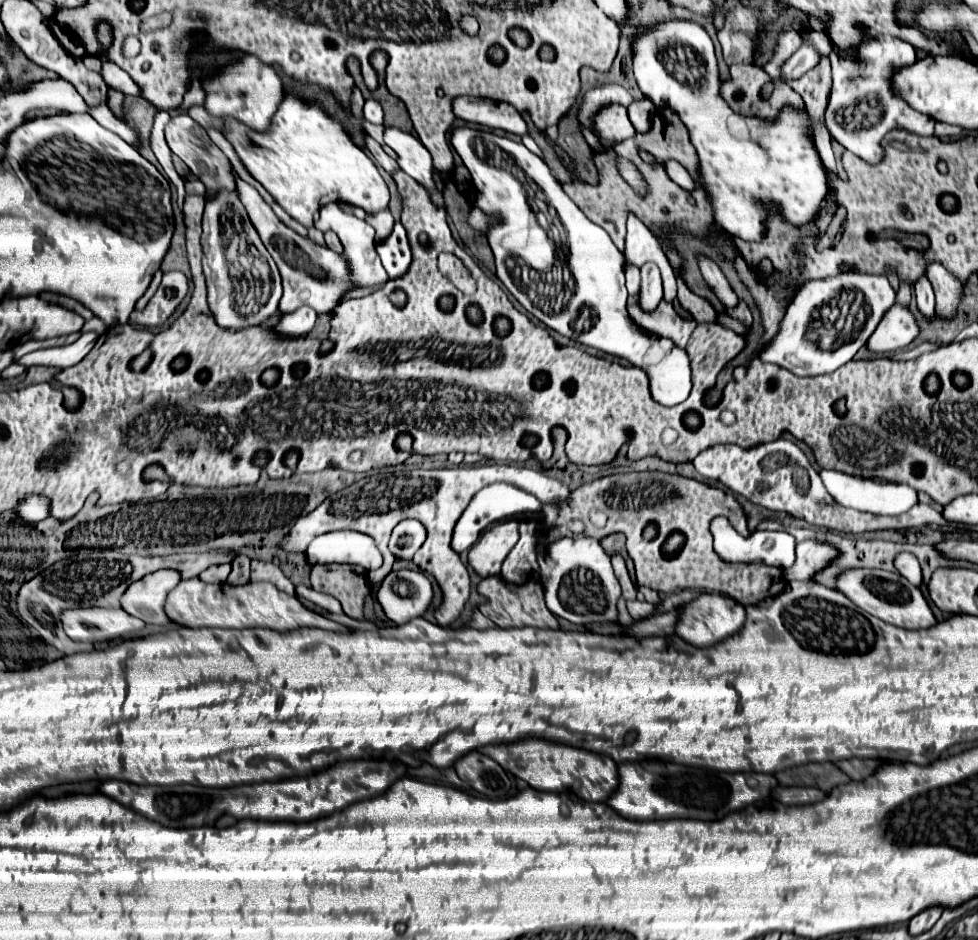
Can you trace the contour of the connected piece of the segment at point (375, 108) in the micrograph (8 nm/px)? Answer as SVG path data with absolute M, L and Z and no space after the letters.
M368 99L366 101L366 105L364 105L366 109L366 119L370 121L370 123L378 123L378 125L382 125L382 107L380 107L380 103L376 101L376 99Z

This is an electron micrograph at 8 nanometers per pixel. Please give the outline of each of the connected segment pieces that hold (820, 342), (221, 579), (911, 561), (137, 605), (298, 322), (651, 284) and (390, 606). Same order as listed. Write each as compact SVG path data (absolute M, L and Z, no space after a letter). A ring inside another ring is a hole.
M844 273L844 275L838 275L838 277L830 277L830 279L822 279L822 281L810 281L810 283L806 283L806 285L802 285L800 287L800 291L794 295L794 299L790 301L790 305L788 305L788 309L786 309L786 315L784 315L784 319L780 321L780 329L778 329L778 333L772 337L772 341L760 351L760 359L762 361L766 361L766 363L776 363L776 365L780 365L780 367L784 367L784 369L788 369L788 371L792 371L794 375L798 375L798 377L814 377L814 375L826 375L826 373L832 373L832 371L836 371L836 369L832 369L830 367L830 343L832 341L836 341L836 331L838 333L856 333L856 335L862 335L864 339L866 339L866 335L870 337L872 333L874 333L874 329L878 327L878 323L880 323L880 319L884 317L884 313L892 307L896 303L896 291L890 287L890 283L888 283L888 279L886 277L882 277L882 275L860 275L860 273Z
M222 563L222 565L212 565L206 571L202 571L200 579L206 583L226 583L226 577L230 575L232 565L230 563Z
M898 553L894 559L894 567L898 569L898 573L902 577L906 577L910 583L920 585L922 583L922 573L920 573L920 565L918 559L912 553Z
M156 571L140 581L132 583L120 597L120 605L126 613L154 625L168 625L170 619L164 611L168 591L180 581L176 571Z
M300 307L298 311L286 315L280 319L280 323L276 325L276 331L288 337L300 337L312 331L314 321L316 321L318 313L312 307Z
M646 263L642 267L642 283L640 283L640 309L650 313L662 301L662 277L660 269L654 263Z
M390 571L382 581L376 599L384 609L384 615L396 625L404 625L410 619L422 617L432 603L434 589L430 579L420 571ZM394 583L402 583L408 587L408 595L402 597L394 591Z

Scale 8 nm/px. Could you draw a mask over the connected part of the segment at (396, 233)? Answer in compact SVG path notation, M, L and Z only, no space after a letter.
M400 221L394 225L394 231L382 243L376 245L376 251L390 279L402 277L408 271L412 263L412 251L410 251L410 243L406 237L406 229Z

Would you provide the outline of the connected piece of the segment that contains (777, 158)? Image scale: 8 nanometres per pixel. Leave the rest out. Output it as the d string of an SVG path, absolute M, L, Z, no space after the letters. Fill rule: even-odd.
M664 19L646 25L644 33L632 37L632 59L636 61L636 81L644 95L648 95L654 105L666 103L678 111L680 119L686 123L690 131L690 139L700 157L700 173L702 185L712 199L714 205L714 219L716 223L726 229L730 235L738 235L744 241L760 241L764 227L764 219L768 215L768 205L776 203L782 215L794 223L804 225L808 223L816 211L820 201L826 195L826 177L822 173L820 163L806 163L806 145L794 145L794 135L790 135L790 111L784 109L778 121L762 123L760 119L746 119L734 113L718 95L718 67L714 57L714 45L706 29L688 19ZM662 43L670 43L674 51L670 51L670 63L666 59L658 59L658 51L662 51Z

